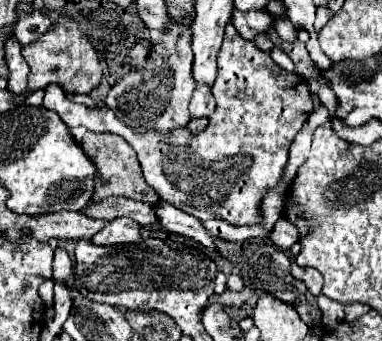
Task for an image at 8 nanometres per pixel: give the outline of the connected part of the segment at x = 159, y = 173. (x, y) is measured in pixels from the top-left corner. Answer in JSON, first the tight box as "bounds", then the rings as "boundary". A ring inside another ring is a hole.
{"bounds":[44,24,312,226],"boundary":[[[226,24],[224,42],[218,52],[218,76],[212,86],[212,94],[216,98],[216,112],[210,116],[208,128],[198,134],[192,134],[190,130],[176,130],[170,138],[152,132],[136,134],[122,120],[118,120],[110,108],[86,108],[82,104],[72,102],[58,84],[46,86],[44,92],[44,106],[48,110],[58,112],[58,116],[70,128],[84,126],[86,130],[114,132],[122,136],[136,150],[146,182],[158,192],[162,200],[182,210],[188,210],[188,214],[194,214],[196,218],[200,218],[200,222],[220,218],[234,226],[262,224],[262,198],[282,180],[290,144],[304,126],[304,122],[310,118],[312,110],[312,94],[308,90],[308,80],[300,74],[286,72],[284,68],[280,68],[268,52],[260,50],[254,42],[244,40],[232,24]]]}

